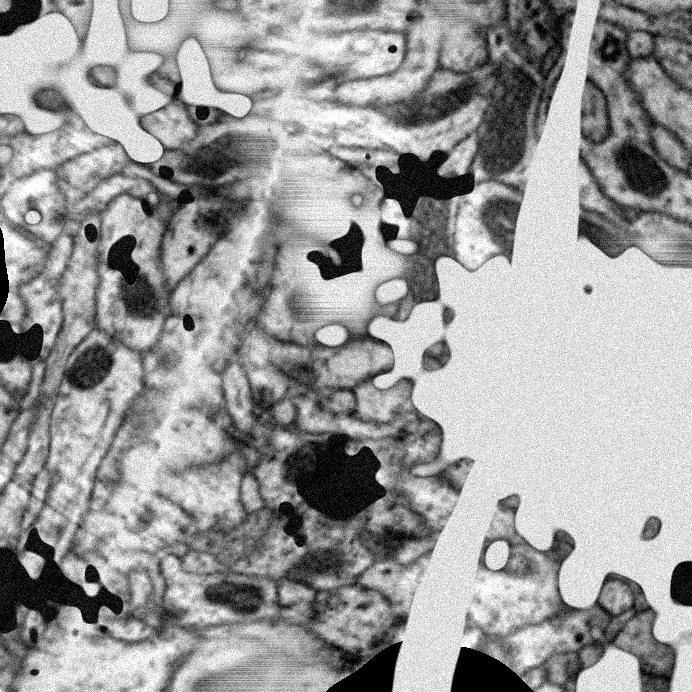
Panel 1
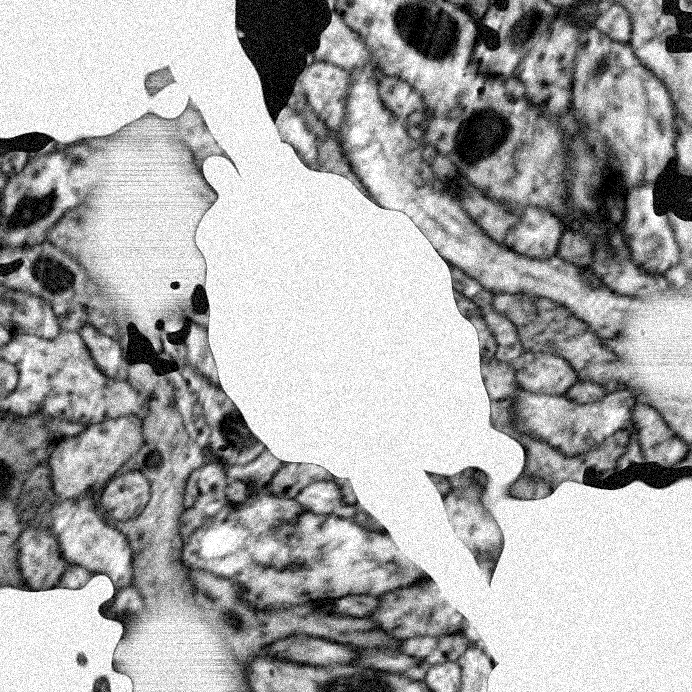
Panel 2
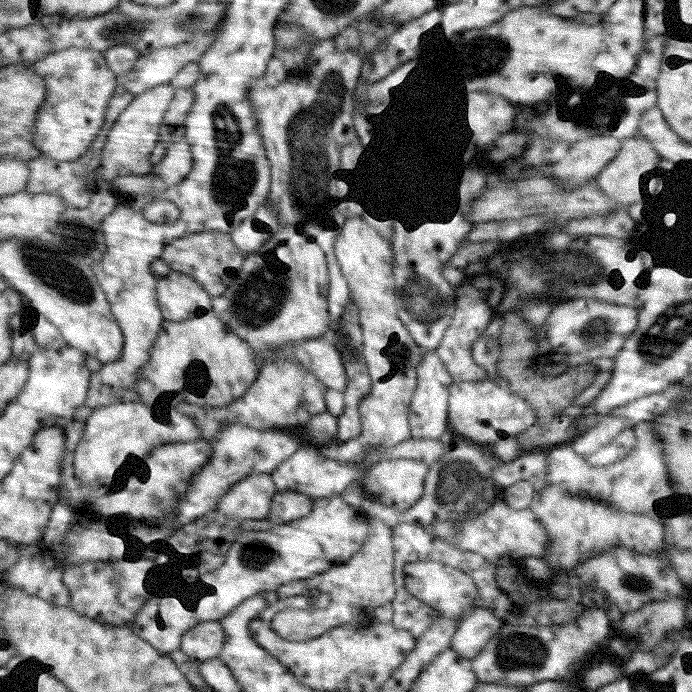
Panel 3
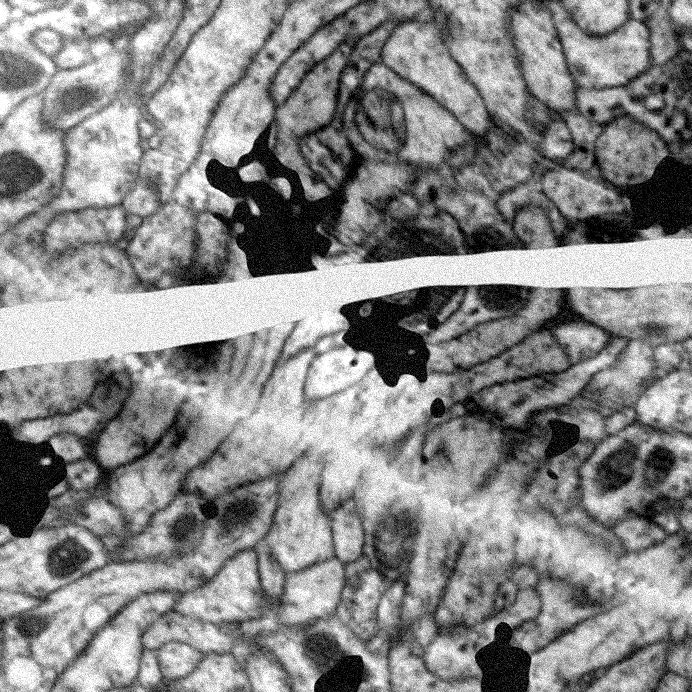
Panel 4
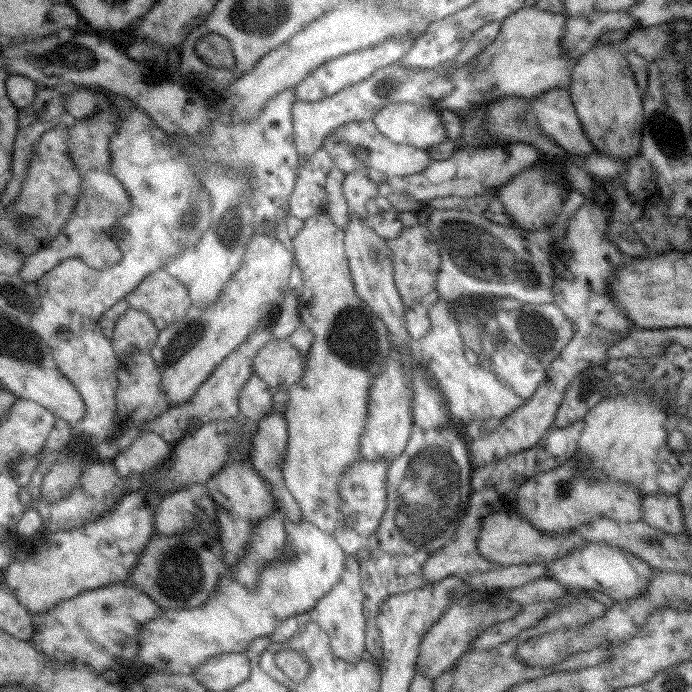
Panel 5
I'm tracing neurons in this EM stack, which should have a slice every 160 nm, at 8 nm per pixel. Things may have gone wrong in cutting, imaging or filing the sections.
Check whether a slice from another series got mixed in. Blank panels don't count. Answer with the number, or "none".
none

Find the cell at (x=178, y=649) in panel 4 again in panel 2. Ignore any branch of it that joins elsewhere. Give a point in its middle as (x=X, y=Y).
(x=446, y=679)

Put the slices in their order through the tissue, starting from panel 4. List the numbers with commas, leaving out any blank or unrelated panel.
4, 5, 3, 1, 2

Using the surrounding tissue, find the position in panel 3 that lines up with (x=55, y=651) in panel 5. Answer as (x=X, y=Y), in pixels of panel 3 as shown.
(x=84, y=624)

